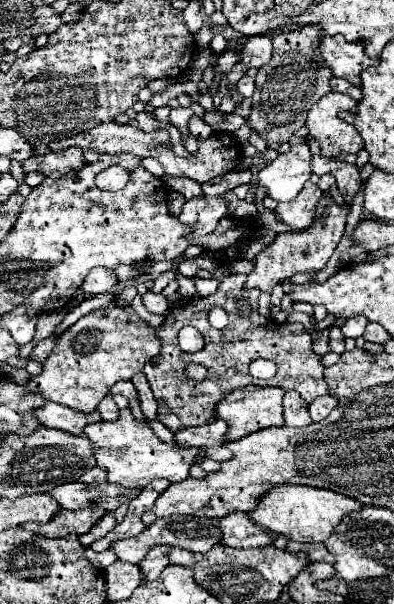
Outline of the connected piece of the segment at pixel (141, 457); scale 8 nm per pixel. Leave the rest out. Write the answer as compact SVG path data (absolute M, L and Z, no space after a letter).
M129 408L121 410L119 420L115 422L95 422L85 428L85 436L95 442L99 448L95 454L97 466L107 470L109 482L135 488L135 486L147 486L155 478L167 478L169 482L181 482L189 476L191 466L205 456L205 450L199 450L195 446L183 446L183 444L167 444L161 442L155 432L151 430L149 422L137 422Z

